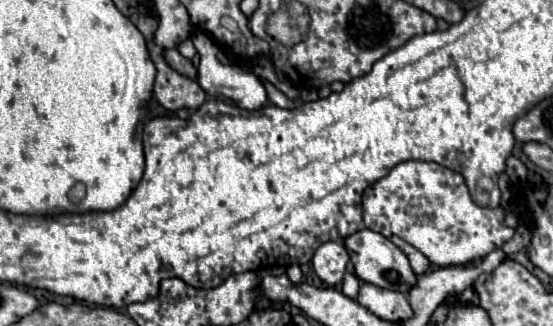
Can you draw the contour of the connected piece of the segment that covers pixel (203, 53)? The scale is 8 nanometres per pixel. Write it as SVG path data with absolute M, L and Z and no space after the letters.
M195 31L191 37L200 55L199 67L197 67L197 83L201 85L201 89L209 97L221 99L223 103L229 103L229 105L235 105L235 107L241 107L241 109L249 109L249 111L261 107L261 103L267 103L267 93L265 93L265 87L263 87L263 81L253 71L247 71L247 69L237 67L237 65L219 63L217 61L219 47L215 45L215 41L207 33Z

